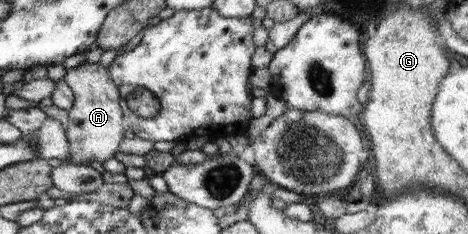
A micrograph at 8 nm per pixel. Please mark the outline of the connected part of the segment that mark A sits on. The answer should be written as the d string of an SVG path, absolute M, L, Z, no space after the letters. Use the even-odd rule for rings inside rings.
M85 61L79 66L68 69L64 80L74 94L73 108L69 110L69 128L67 128L70 159L65 162L81 165L89 164L92 159L101 163L111 159L119 151L125 129L123 129L123 113L119 103L120 89L111 77L109 67L104 67L100 62Z

